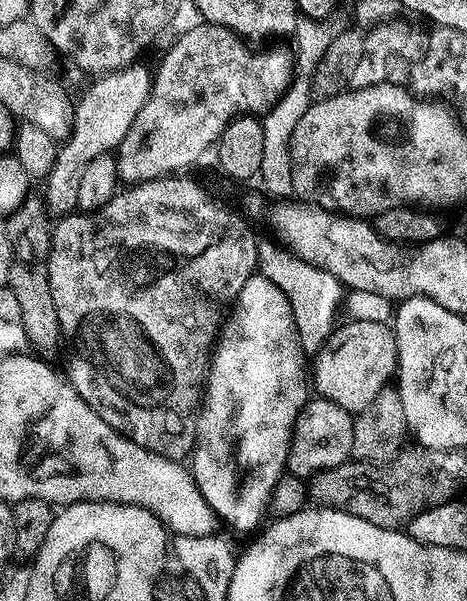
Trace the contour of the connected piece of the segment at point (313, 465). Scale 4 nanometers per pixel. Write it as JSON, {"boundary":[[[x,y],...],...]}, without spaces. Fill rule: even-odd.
{"boundary":[[[308,398],[291,430],[291,448],[287,451],[286,470],[292,475],[310,477],[318,471],[348,462],[352,458],[354,424],[355,415],[341,409],[341,405],[333,405],[333,401],[328,399]]]}

